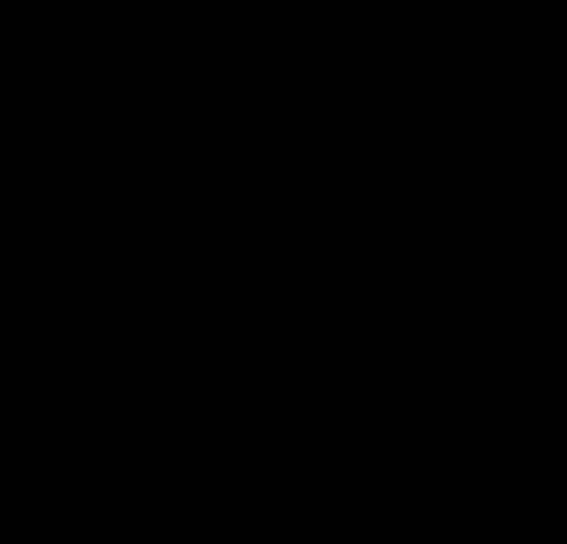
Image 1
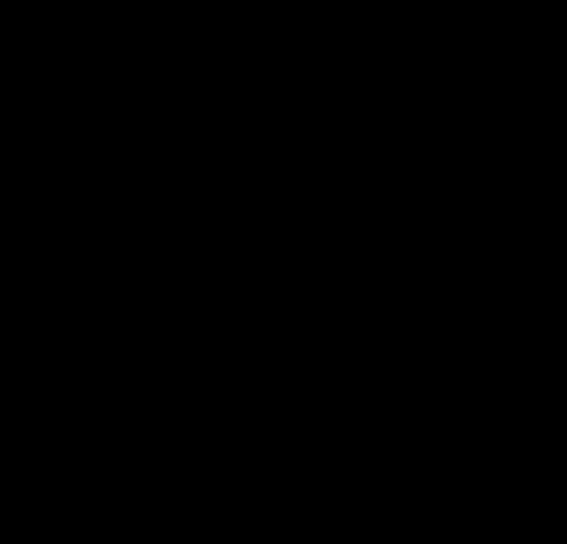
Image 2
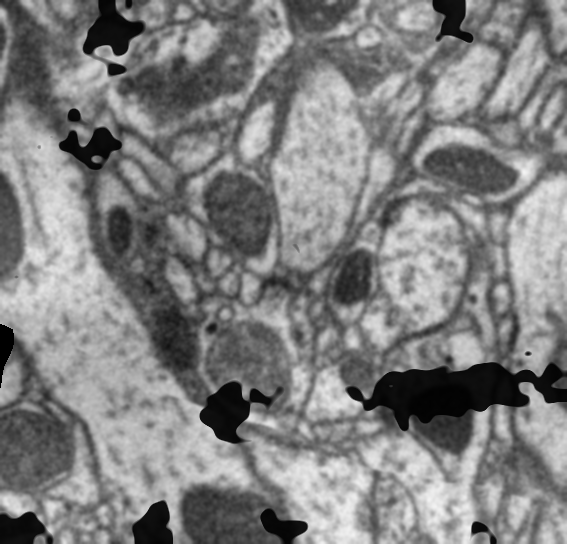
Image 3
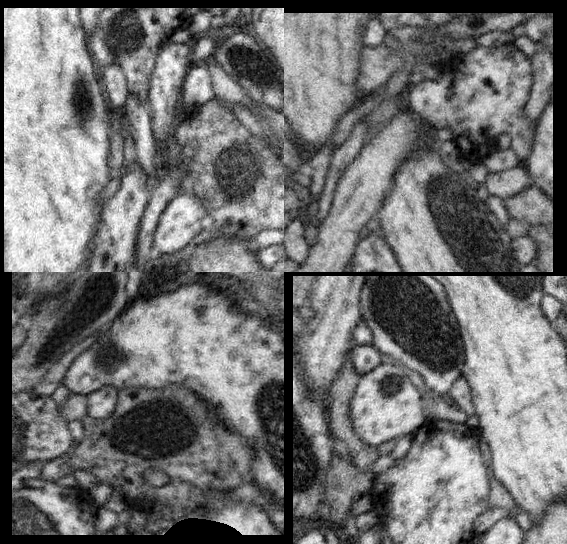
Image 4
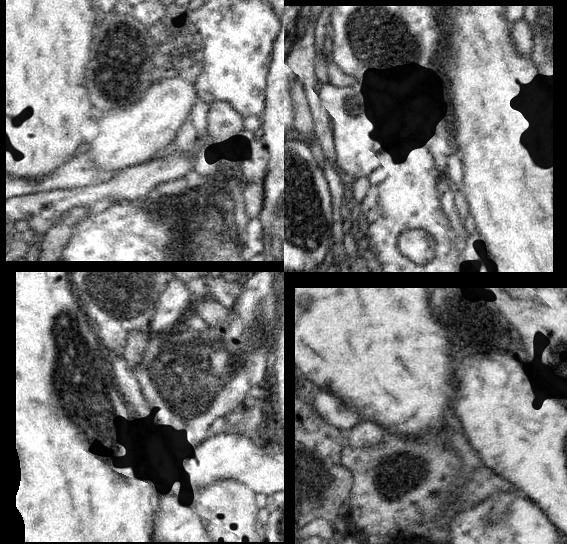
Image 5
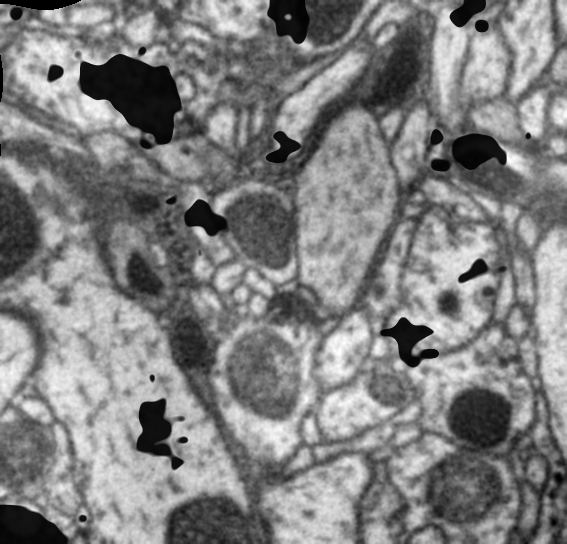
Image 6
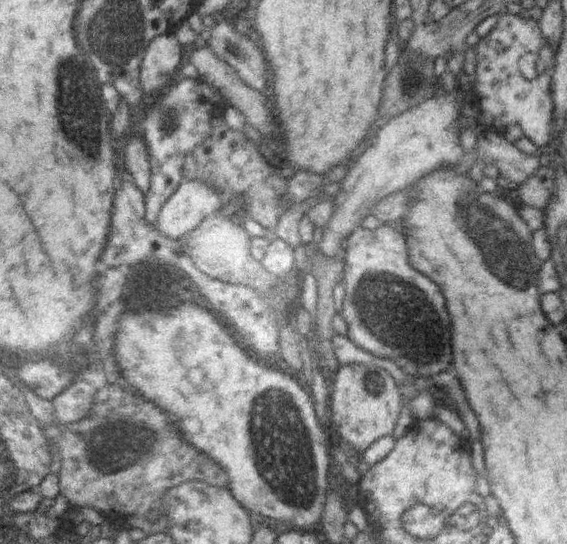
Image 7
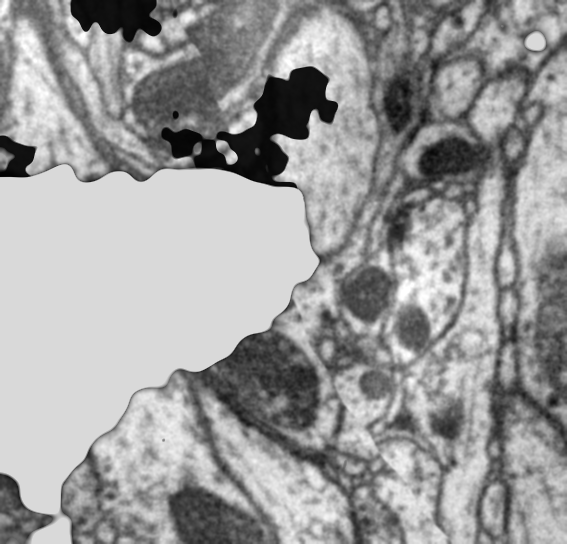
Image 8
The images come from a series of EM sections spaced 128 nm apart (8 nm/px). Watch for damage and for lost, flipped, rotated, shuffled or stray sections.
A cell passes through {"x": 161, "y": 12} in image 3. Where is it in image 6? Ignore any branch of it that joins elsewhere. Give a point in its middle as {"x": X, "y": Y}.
{"x": 142, "y": 31}

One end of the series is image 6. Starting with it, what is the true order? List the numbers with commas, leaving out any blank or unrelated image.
6, 3, 8, 5, 7, 4

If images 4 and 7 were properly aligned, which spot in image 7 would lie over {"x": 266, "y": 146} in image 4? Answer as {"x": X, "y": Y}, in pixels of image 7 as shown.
{"x": 254, "y": 145}

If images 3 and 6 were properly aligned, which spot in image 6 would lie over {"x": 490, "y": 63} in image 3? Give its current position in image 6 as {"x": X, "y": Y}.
{"x": 486, "y": 75}

